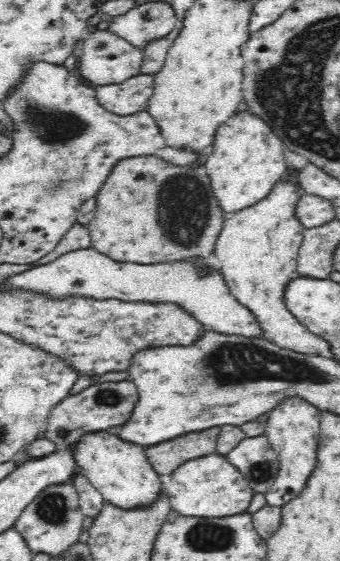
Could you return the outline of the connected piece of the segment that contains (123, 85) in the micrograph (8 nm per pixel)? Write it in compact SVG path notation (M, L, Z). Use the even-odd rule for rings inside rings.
M140 73L129 79L129 81L117 82L115 85L90 85L95 89L95 98L97 98L97 102L107 111L117 115L129 115L141 111L150 99L150 95L153 92L153 76Z

